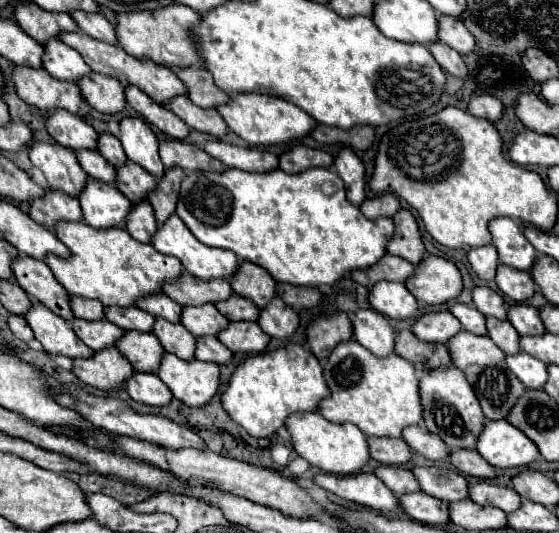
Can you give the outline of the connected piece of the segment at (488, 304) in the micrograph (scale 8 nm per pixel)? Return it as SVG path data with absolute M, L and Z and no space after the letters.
M475 286L471 294L473 294L473 304L481 314L505 320L505 308L507 306L505 306L499 292L491 290L489 286Z

